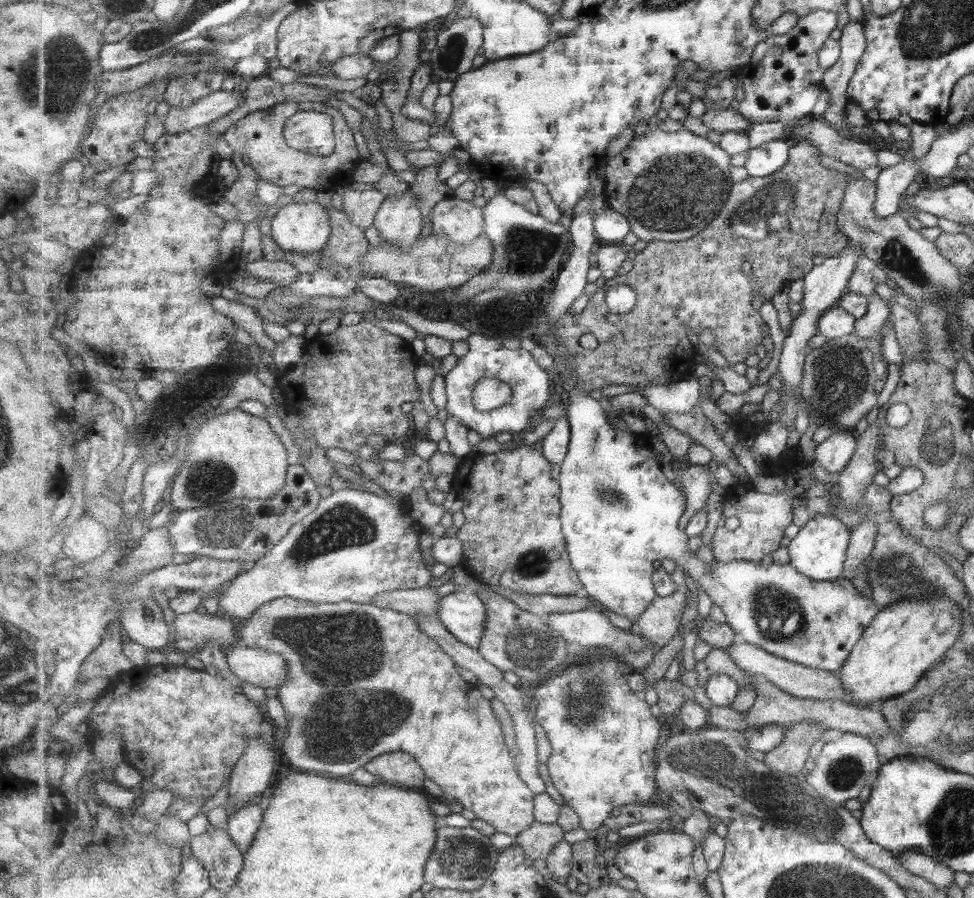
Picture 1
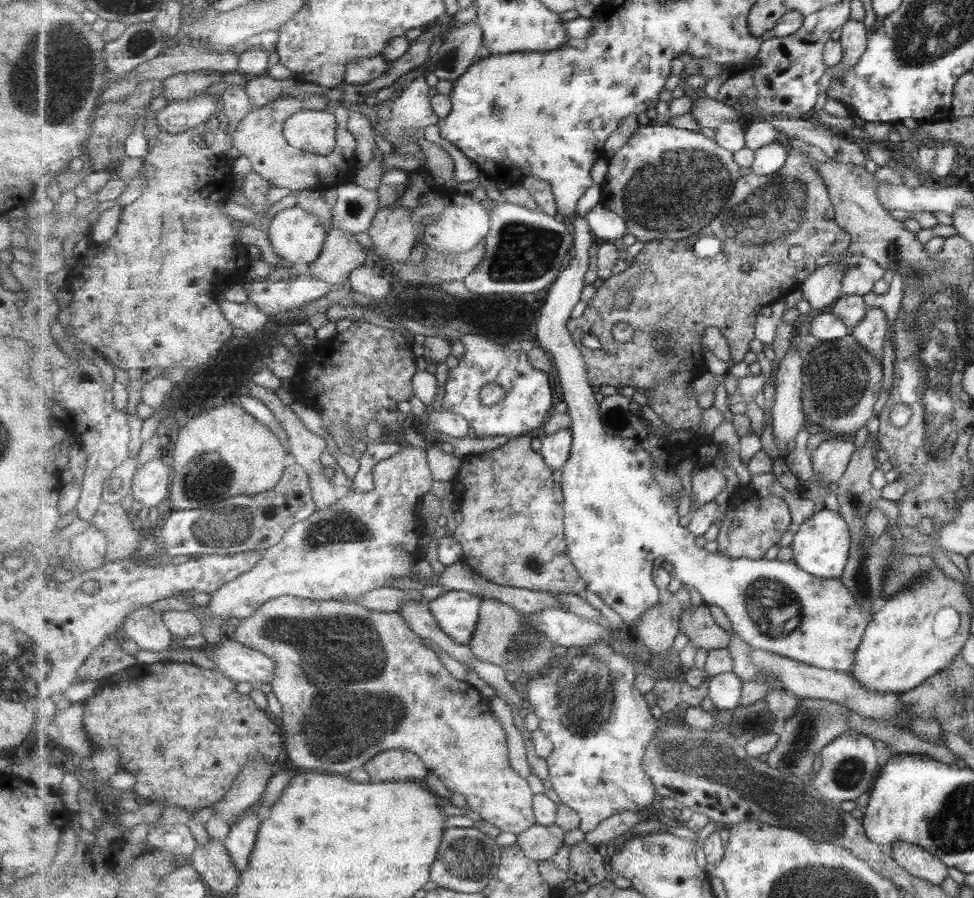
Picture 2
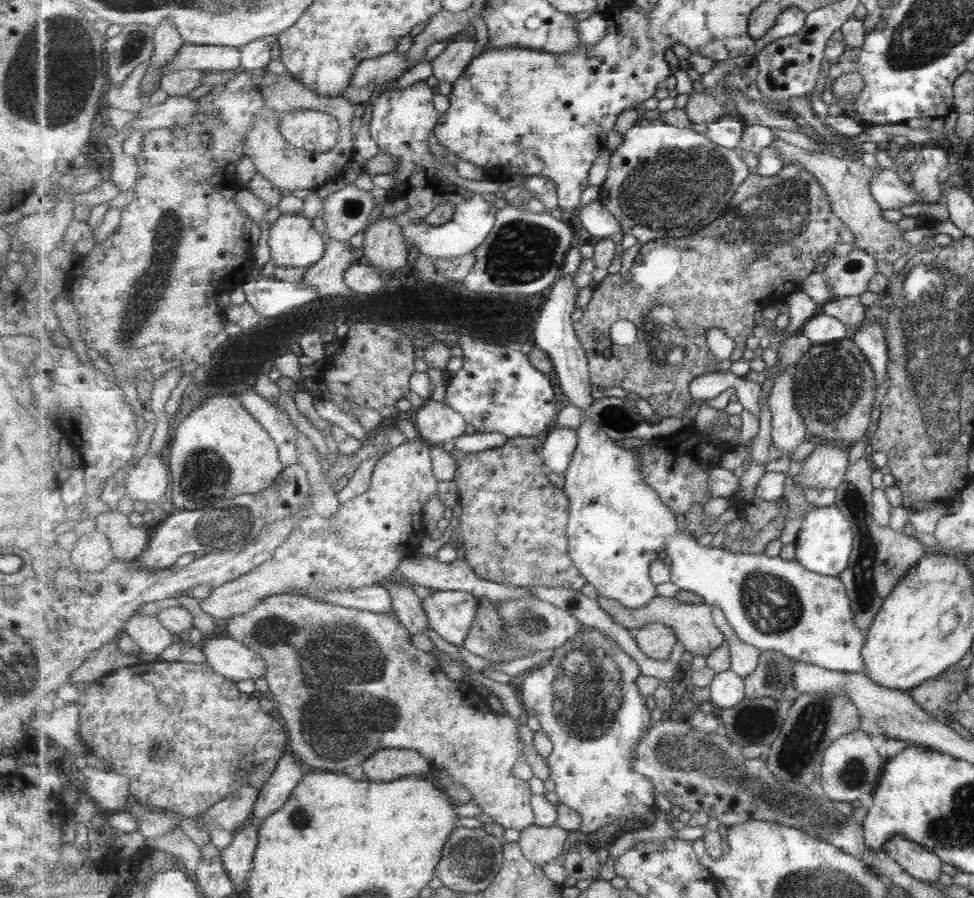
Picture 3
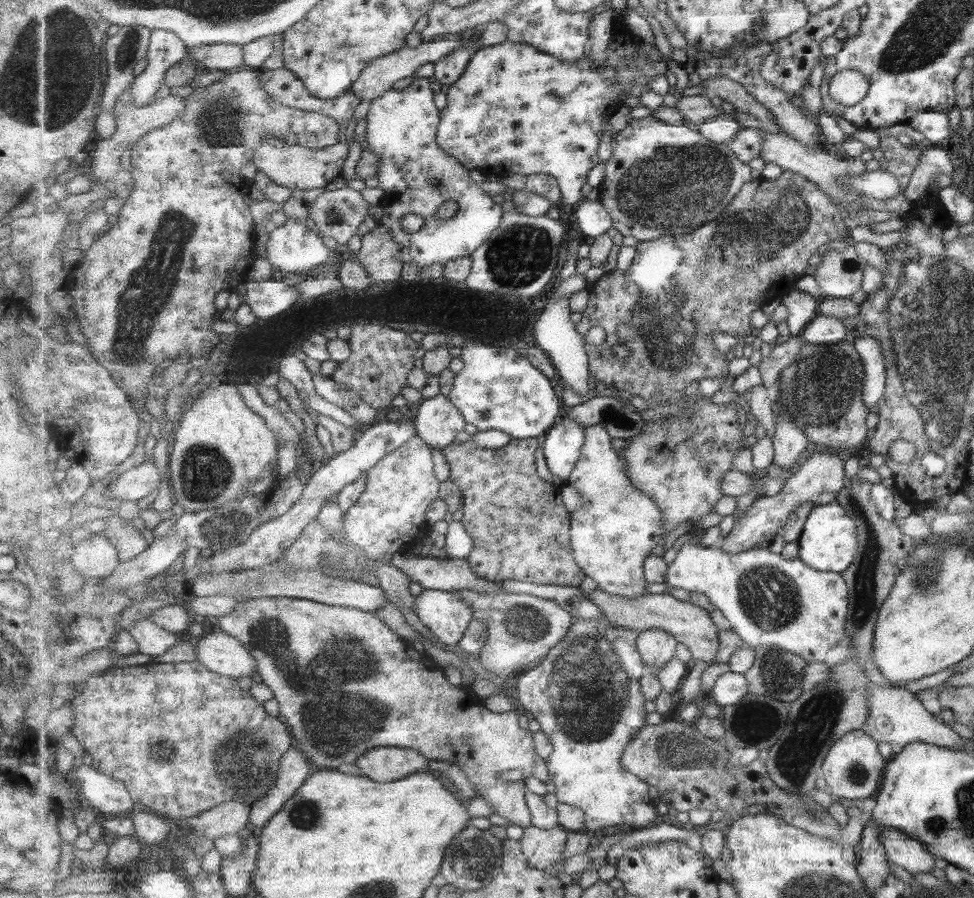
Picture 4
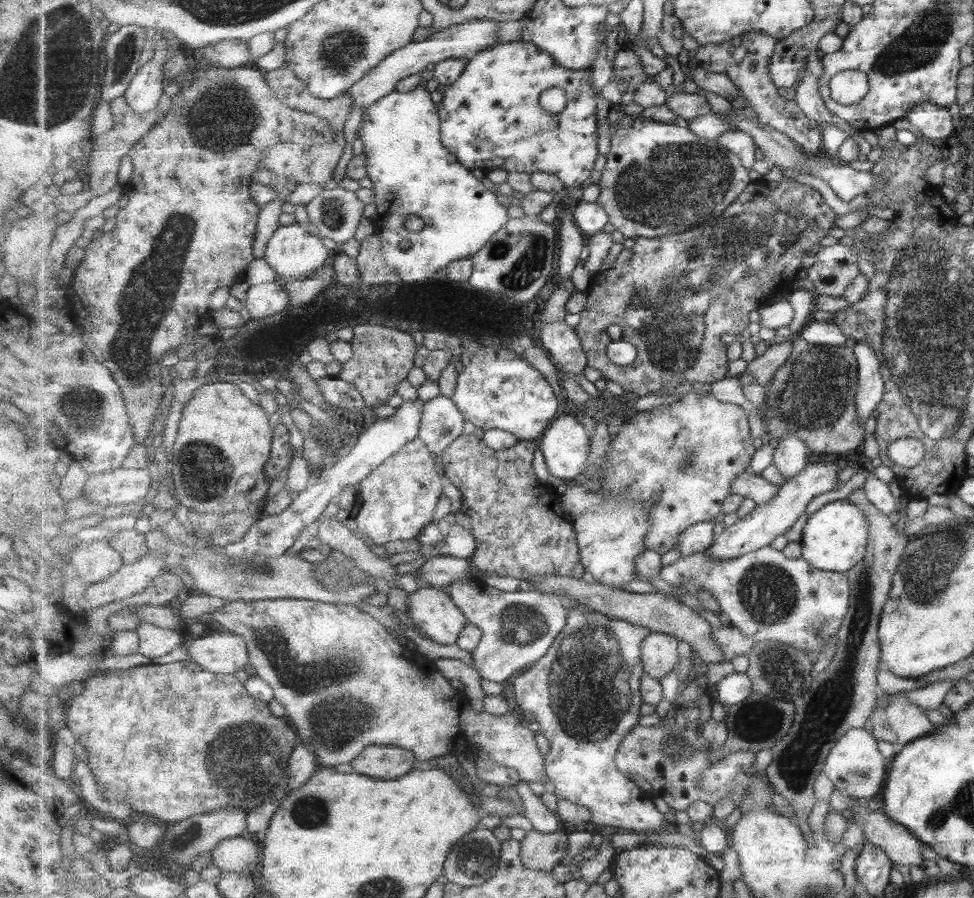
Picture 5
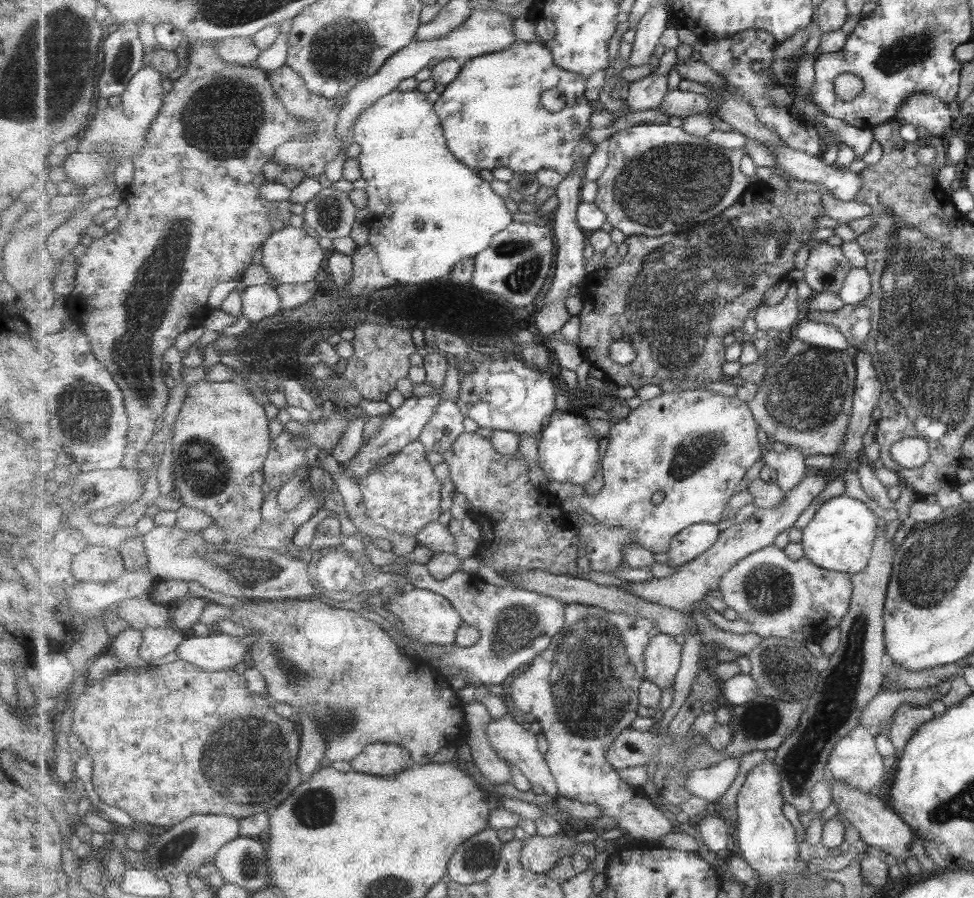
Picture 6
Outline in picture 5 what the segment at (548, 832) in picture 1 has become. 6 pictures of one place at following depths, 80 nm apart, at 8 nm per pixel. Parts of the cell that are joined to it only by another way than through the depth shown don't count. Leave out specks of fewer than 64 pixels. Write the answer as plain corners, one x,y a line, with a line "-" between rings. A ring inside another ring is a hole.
534,828
522,840
522,860
529,869
551,872
569,854
569,836
566,828
551,834

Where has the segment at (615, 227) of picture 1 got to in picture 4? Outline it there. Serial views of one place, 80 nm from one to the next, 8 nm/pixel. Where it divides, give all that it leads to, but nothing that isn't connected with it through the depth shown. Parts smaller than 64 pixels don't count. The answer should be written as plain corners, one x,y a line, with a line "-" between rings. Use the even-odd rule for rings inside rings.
585,201
576,210
576,217
584,236
597,238
613,227
613,219
600,201

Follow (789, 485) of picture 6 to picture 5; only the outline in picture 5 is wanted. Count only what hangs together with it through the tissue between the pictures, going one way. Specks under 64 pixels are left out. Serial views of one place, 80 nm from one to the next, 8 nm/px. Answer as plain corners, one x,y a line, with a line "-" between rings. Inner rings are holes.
788,434
778,441
779,445
775,449
772,464
786,478
785,482
787,482
801,474
805,467
810,464
807,460
810,450
807,448
808,444
805,444
803,439
794,434

